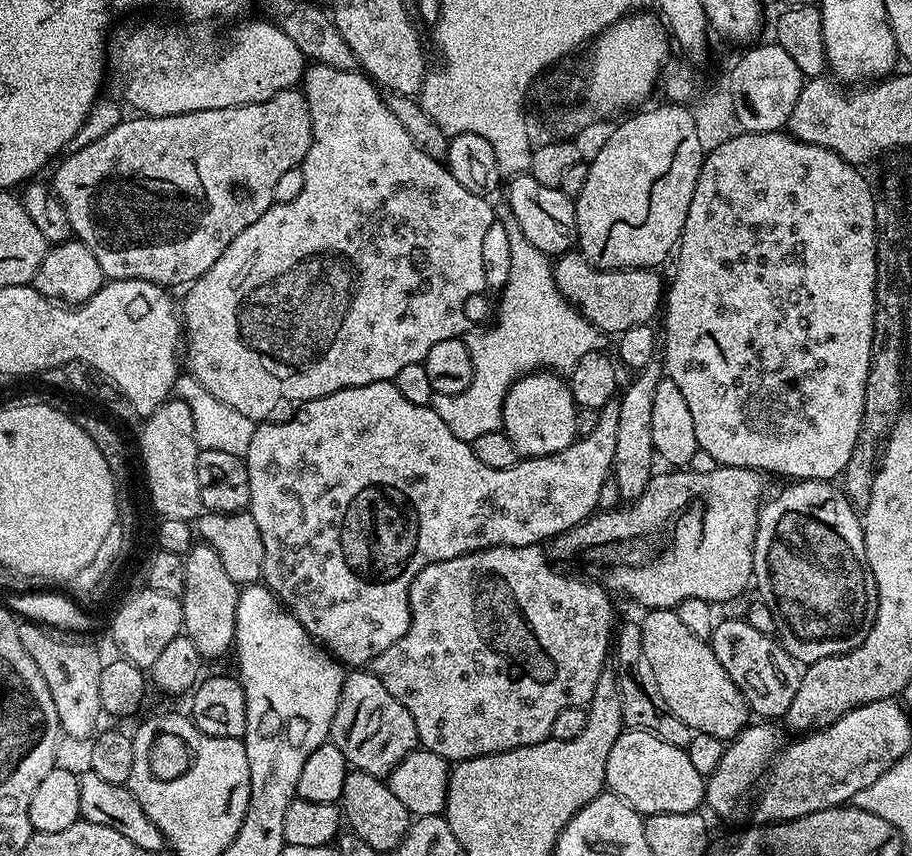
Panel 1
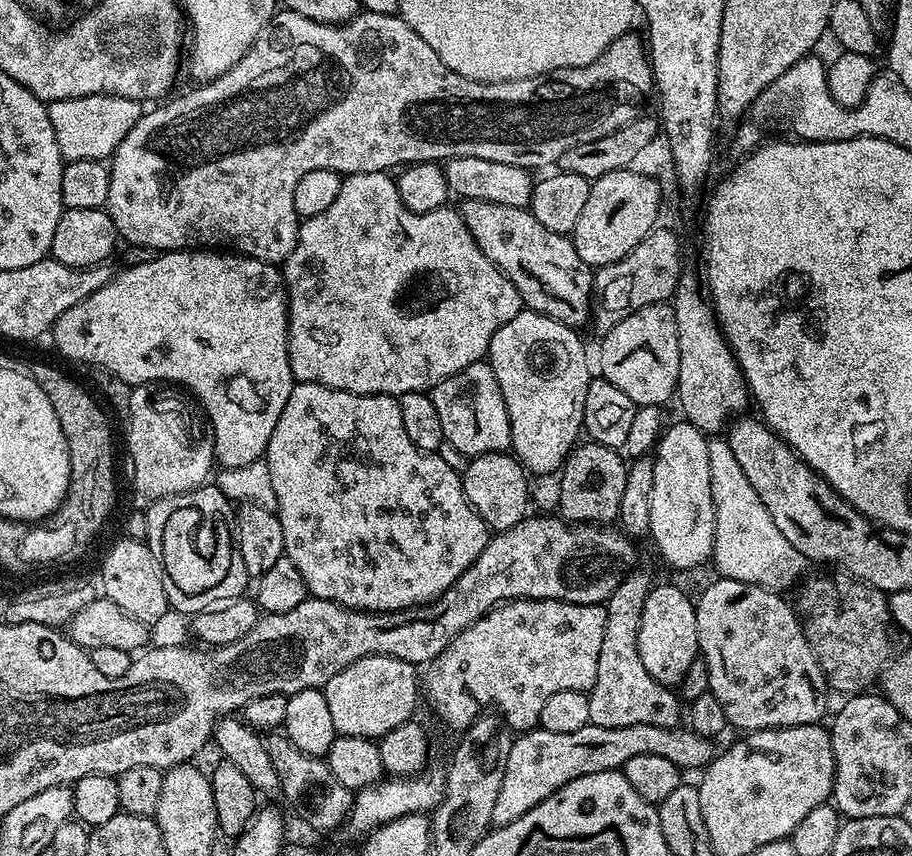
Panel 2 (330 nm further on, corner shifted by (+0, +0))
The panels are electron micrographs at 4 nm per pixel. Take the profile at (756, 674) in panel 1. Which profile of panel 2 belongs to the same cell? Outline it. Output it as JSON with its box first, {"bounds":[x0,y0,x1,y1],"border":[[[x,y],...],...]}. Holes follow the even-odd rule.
{"bounds":[696,578,830,732],"border":[[[716,578],[701,594],[696,606],[696,633],[700,643],[699,655],[710,670],[708,691],[722,702],[726,718],[734,729],[759,732],[761,728],[789,728],[799,724],[818,724],[825,718],[830,689],[818,658],[800,625],[793,605],[783,600],[779,591],[743,584],[737,580]]]}

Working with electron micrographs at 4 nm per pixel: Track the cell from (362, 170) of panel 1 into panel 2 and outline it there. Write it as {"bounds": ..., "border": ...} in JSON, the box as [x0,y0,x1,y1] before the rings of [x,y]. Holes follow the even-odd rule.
{"bounds":[282,172,522,398],"border":[[[354,172],[345,175],[340,182],[338,198],[334,198],[333,204],[328,209],[322,210],[322,214],[314,214],[301,223],[298,242],[294,246],[292,253],[284,259],[282,275],[290,297],[288,302],[288,357],[290,358],[293,381],[301,384],[325,384],[328,388],[338,389],[339,392],[353,392],[359,396],[395,396],[398,398],[407,392],[428,392],[438,382],[450,378],[450,374],[458,374],[458,370],[466,370],[466,366],[470,366],[479,360],[484,360],[488,355],[488,347],[494,338],[494,334],[498,334],[498,330],[502,330],[502,326],[506,326],[506,322],[510,322],[510,318],[514,318],[522,310],[522,301],[518,290],[503,276],[498,270],[498,266],[494,262],[490,262],[490,258],[486,258],[486,254],[482,254],[482,250],[474,242],[474,238],[470,234],[466,222],[461,218],[459,211],[455,207],[445,206],[435,208],[433,212],[427,212],[426,214],[411,212],[402,202],[395,179],[388,172]]]}

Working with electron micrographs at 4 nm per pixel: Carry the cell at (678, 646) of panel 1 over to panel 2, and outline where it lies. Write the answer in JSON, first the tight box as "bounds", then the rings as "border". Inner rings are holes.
{"bounds":[638,583,699,686],"border":[[[657,583],[648,592],[646,606],[642,606],[642,626],[638,626],[638,654],[642,658],[642,666],[650,670],[650,674],[658,683],[678,686],[682,678],[686,678],[686,670],[690,670],[690,662],[694,662],[699,651],[696,606],[693,597],[688,597],[676,584]]]}

